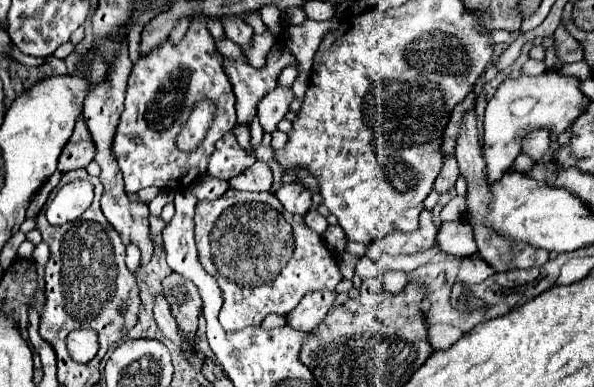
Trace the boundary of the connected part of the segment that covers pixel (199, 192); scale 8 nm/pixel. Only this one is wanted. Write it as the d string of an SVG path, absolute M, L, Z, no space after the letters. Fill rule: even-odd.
M205 174L193 184L193 194L197 196L197 200L211 200L211 198L223 196L227 188L229 188L229 184L225 180L219 180L211 174Z

